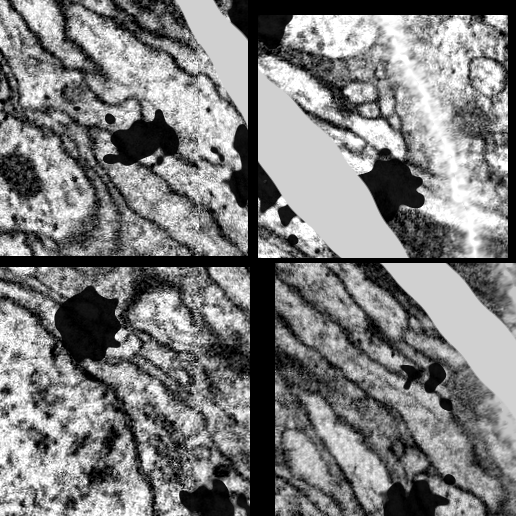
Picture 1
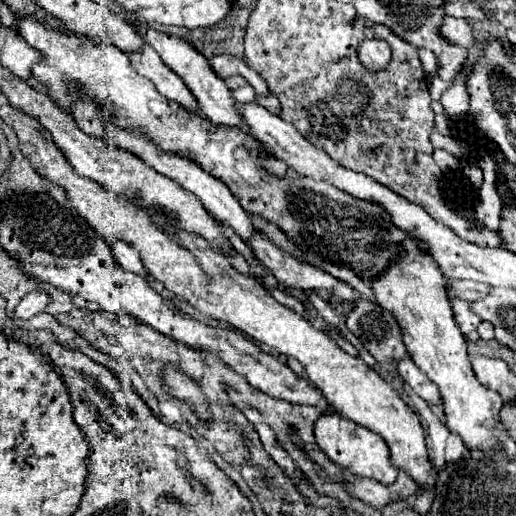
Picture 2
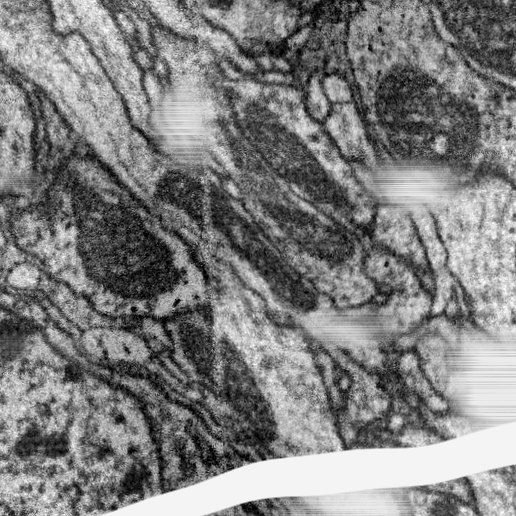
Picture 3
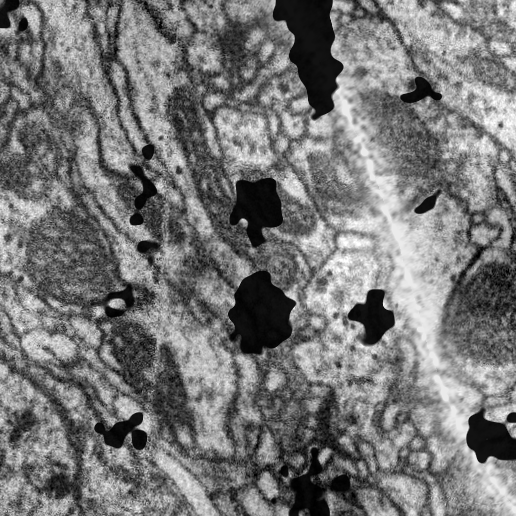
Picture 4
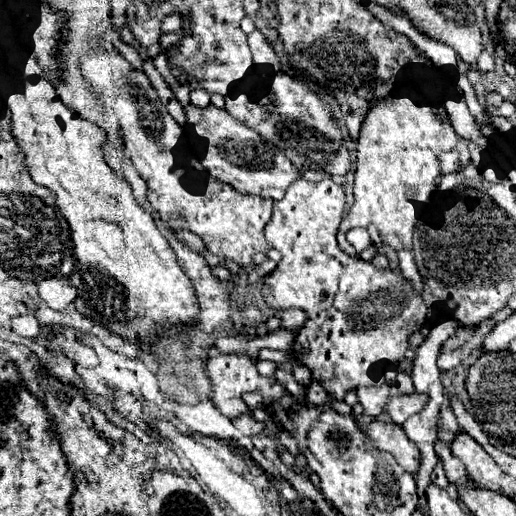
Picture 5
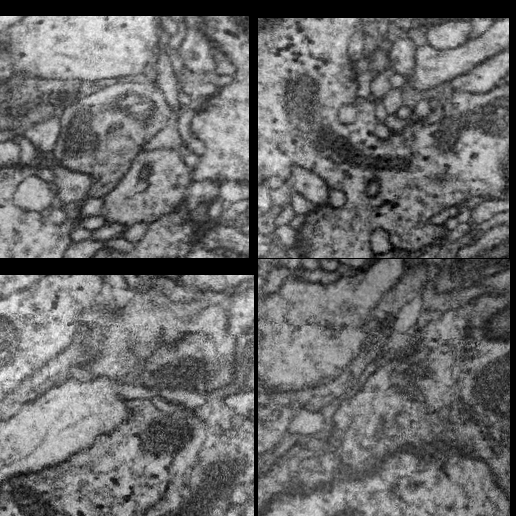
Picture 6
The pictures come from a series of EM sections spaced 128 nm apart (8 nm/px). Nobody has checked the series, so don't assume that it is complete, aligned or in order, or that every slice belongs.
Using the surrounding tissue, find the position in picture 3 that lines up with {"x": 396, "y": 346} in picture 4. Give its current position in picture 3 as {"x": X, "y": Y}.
{"x": 447, "y": 289}

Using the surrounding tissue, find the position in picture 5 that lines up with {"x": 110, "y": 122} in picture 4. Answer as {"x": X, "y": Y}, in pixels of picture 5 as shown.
{"x": 51, "y": 88}

